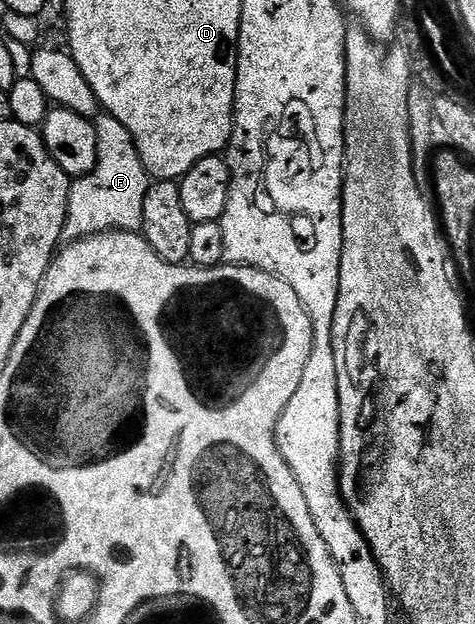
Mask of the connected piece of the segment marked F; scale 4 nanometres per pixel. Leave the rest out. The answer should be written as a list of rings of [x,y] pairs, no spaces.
[[[108,113],[96,116],[97,167],[90,175],[72,180],[69,188],[69,212],[65,218],[64,238],[69,241],[101,235],[105,231],[135,231],[143,228],[143,205],[151,186],[151,177],[133,144],[131,133]]]

